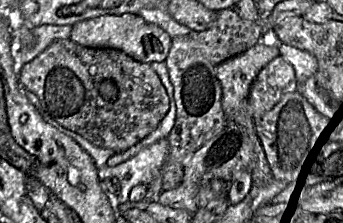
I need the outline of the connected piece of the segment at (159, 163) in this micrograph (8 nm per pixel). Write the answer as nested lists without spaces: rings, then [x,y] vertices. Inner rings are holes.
[[[167,138],[142,149],[136,156],[115,167],[109,167],[107,163],[97,160],[95,163],[98,170],[98,178],[101,190],[108,198],[108,192],[102,184],[108,177],[116,177],[119,180],[121,191],[117,196],[118,203],[123,204],[129,200],[129,194],[133,187],[138,184],[150,185],[159,174],[169,153]]]

